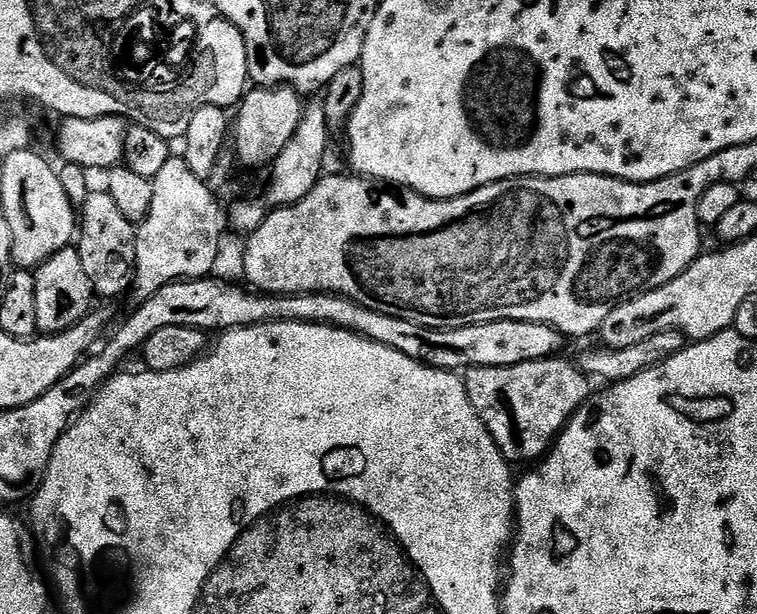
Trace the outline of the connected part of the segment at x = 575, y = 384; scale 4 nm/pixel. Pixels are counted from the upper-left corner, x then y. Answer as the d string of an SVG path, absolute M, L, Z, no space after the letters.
M565 358L518 362L514 366L478 366L467 369L462 379L464 389L486 430L494 438L498 450L510 462L536 460L548 455L548 449L560 437L560 431L568 425L568 419L593 395L593 381L575 363Z

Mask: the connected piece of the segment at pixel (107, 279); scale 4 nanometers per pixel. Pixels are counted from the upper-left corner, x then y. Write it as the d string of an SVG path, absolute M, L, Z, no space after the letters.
M94 190L80 212L76 249L97 297L114 298L131 289L136 269L136 233L106 190Z

